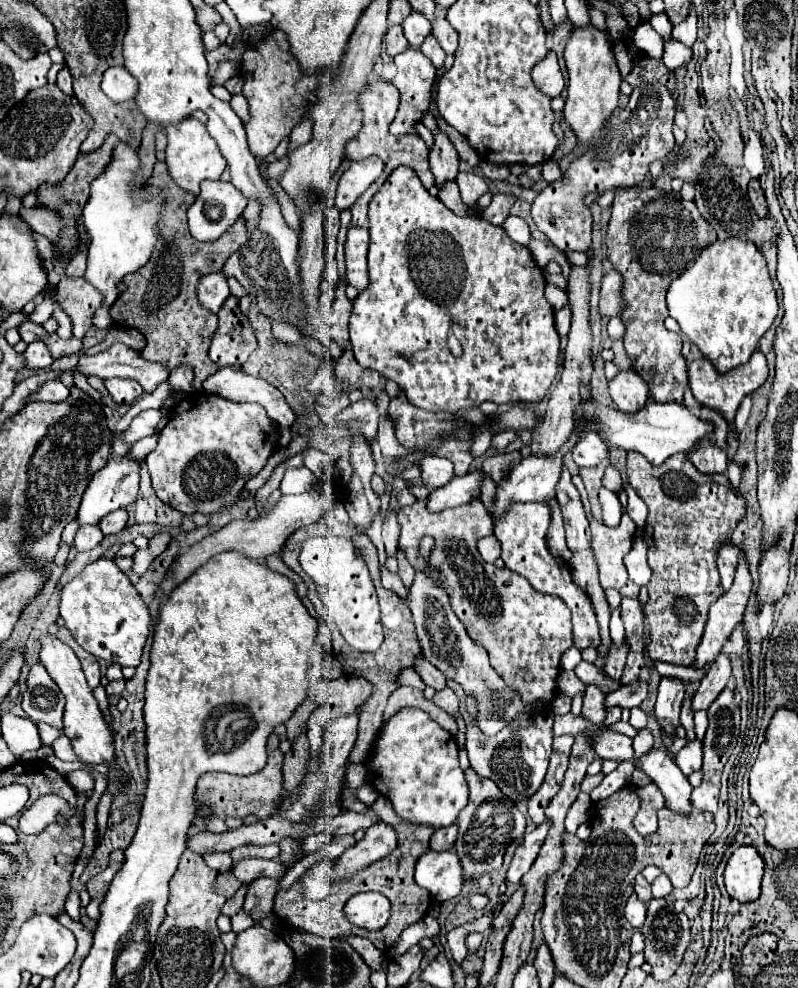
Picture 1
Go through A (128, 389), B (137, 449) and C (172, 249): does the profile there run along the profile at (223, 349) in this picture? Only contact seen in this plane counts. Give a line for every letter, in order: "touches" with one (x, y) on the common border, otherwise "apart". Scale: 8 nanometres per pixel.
A: apart
B: apart
C: touches (210, 342)

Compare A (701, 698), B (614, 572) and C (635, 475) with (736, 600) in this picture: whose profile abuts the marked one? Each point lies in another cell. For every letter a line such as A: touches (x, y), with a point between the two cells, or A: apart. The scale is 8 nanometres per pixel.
A: touches (715, 658)
B: apart
C: touches (704, 627)

